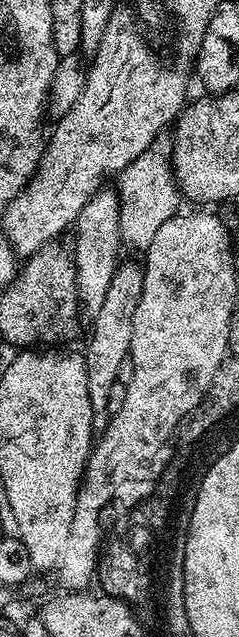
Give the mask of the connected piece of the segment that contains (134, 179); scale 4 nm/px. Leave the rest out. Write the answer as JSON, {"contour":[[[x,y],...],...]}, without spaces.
{"contour":[[[160,135],[120,174],[121,187],[119,194],[122,199],[120,213],[121,238],[124,244],[146,250],[151,245],[153,236],[168,219],[179,211],[181,195],[175,184],[174,169],[172,167],[172,147],[174,138]]]}

